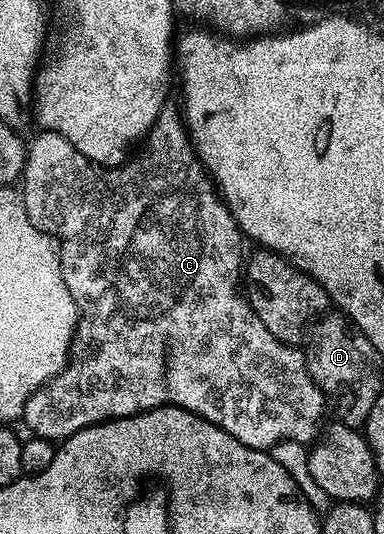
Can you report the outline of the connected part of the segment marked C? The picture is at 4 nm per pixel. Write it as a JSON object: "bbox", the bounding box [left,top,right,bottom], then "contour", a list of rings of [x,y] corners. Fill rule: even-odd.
{"bbox":[20,107,328,450],"contour":[[[163,107],[158,121],[150,128],[145,143],[141,145],[142,153],[139,156],[131,155],[129,159],[117,166],[93,164],[84,154],[80,154],[80,150],[76,150],[76,146],[72,146],[72,142],[68,142],[68,138],[64,138],[58,132],[42,130],[37,133],[39,136],[34,141],[32,139],[29,141],[26,150],[26,167],[23,168],[20,177],[20,191],[26,213],[36,227],[60,238],[62,277],[75,300],[84,305],[85,323],[87,320],[95,328],[94,336],[98,339],[98,345],[95,346],[91,356],[82,356],[79,360],[71,359],[59,376],[53,376],[49,384],[32,393],[30,401],[22,409],[21,419],[26,420],[31,433],[40,434],[44,440],[61,442],[67,436],[76,434],[93,424],[103,424],[105,420],[119,420],[125,416],[134,416],[137,412],[149,412],[152,408],[173,406],[183,408],[185,412],[194,412],[197,416],[203,416],[220,430],[232,434],[236,442],[249,448],[270,450],[279,440],[299,440],[301,444],[309,445],[319,435],[318,427],[322,424],[322,415],[326,412],[328,397],[307,372],[305,355],[295,345],[285,344],[275,338],[268,330],[268,326],[260,322],[249,299],[240,291],[240,273],[244,268],[244,255],[242,256],[244,237],[238,228],[238,223],[227,208],[224,206],[214,208],[216,196],[214,182],[202,167],[198,153],[190,143],[190,133],[186,131],[179,109],[170,107]],[[70,184],[118,184],[119,190],[126,192],[127,198],[138,208],[98,208],[95,212],[70,212]],[[118,300],[122,300],[122,304],[170,304],[170,312],[166,312],[166,316],[150,316],[150,320],[142,320],[142,324],[138,324],[138,320],[126,320],[122,312],[114,312],[114,304],[118,304]]]}

